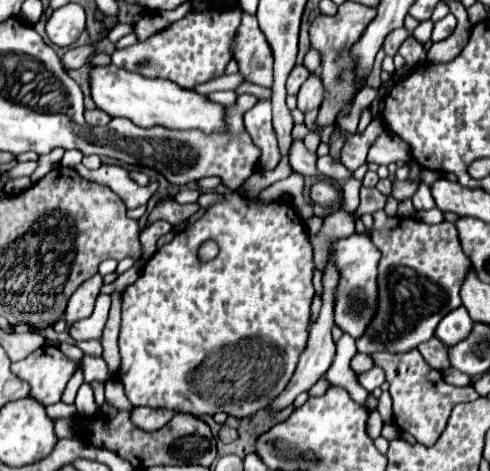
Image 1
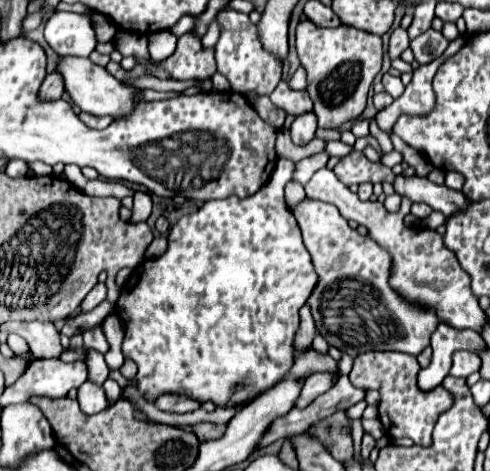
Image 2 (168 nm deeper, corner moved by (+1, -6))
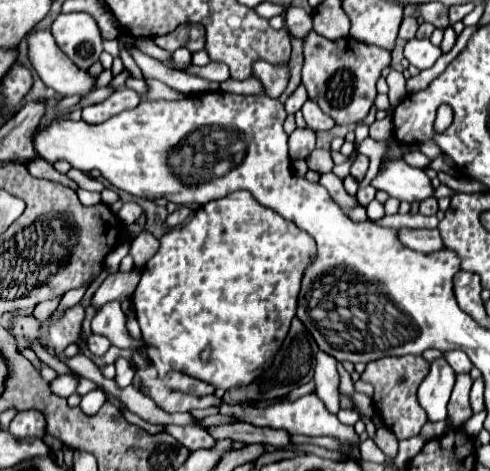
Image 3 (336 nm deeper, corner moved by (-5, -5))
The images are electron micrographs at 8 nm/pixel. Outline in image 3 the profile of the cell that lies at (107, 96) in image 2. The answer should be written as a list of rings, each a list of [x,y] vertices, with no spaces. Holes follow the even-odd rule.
[[[33,28],[27,36],[27,58],[37,76],[63,96],[91,92],[95,78],[87,70],[79,70],[57,46],[51,32]]]

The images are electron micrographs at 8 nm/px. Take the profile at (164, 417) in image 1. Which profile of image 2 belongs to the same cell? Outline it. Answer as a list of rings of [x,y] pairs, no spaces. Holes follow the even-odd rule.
[[[161,395],[155,405],[161,409],[161,411],[169,411],[169,413],[189,413],[189,411],[195,411],[201,403],[195,401],[195,399],[189,399],[189,397],[179,397],[179,395]]]

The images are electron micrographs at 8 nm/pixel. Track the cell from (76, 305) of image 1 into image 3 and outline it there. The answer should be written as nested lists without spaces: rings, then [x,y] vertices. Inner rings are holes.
[[[133,268],[131,272],[115,272],[115,274],[109,274],[103,284],[99,286],[99,290],[95,292],[93,296],[93,306],[103,306],[105,302],[111,302],[111,300],[129,300],[131,294],[135,292],[135,286],[139,284],[139,270]]]

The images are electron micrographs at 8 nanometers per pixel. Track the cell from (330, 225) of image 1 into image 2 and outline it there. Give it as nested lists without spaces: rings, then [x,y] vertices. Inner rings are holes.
[[[305,305],[299,315],[301,315],[301,327],[299,327],[297,337],[295,337],[295,349],[297,351],[307,349],[313,341],[313,335],[315,335],[315,323],[313,323],[313,315],[309,311],[309,305]]]

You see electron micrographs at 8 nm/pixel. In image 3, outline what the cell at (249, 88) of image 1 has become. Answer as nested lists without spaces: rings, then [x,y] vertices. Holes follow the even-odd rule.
[[[209,62],[207,66],[189,66],[187,72],[203,76],[203,78],[207,78],[211,82],[225,82],[229,78],[227,64],[223,64],[223,62]]]

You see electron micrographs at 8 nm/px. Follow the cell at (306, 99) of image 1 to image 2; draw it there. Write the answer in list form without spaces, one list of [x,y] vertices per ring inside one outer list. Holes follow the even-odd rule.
[[[313,111],[295,117],[295,121],[293,121],[293,125],[291,125],[293,143],[297,143],[297,145],[309,143],[309,141],[313,139],[315,129],[317,129],[317,115],[315,115]]]

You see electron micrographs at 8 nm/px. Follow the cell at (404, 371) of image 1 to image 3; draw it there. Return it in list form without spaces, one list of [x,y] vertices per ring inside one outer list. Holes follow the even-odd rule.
[[[401,356],[401,358],[381,358],[381,360],[373,360],[367,364],[365,372],[361,374],[361,380],[371,382],[375,392],[373,392],[373,402],[375,408],[379,410],[379,414],[383,416],[385,426],[399,438],[411,438],[417,436],[423,428],[423,424],[427,422],[427,414],[425,410],[419,406],[417,402],[417,388],[423,382],[423,376],[427,374],[429,364],[425,362],[423,356]],[[399,378],[405,378],[405,382],[399,382]]]

